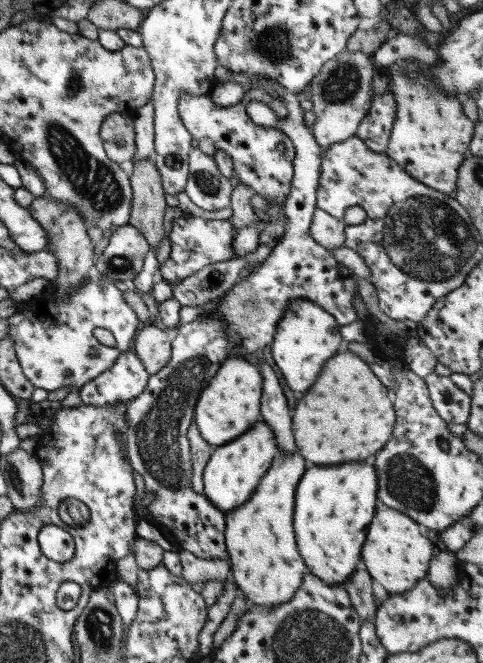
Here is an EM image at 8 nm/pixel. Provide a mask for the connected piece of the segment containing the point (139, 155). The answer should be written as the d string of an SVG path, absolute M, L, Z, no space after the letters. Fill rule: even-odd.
M151 98L135 109L135 117L132 119L134 128L134 145L136 152L128 163L123 163L123 170L129 175L132 162L141 159L152 158L154 154L154 130L153 130L154 108Z

